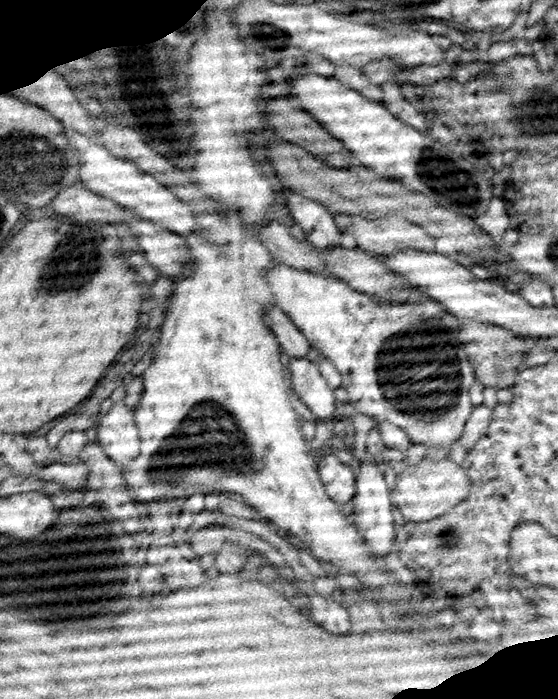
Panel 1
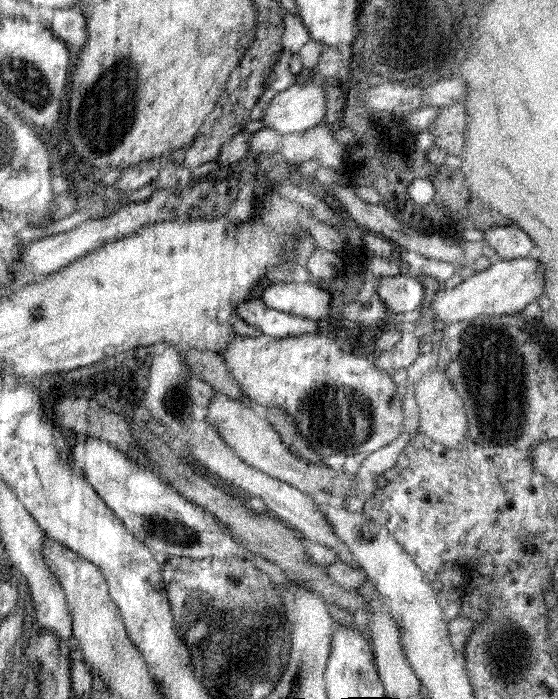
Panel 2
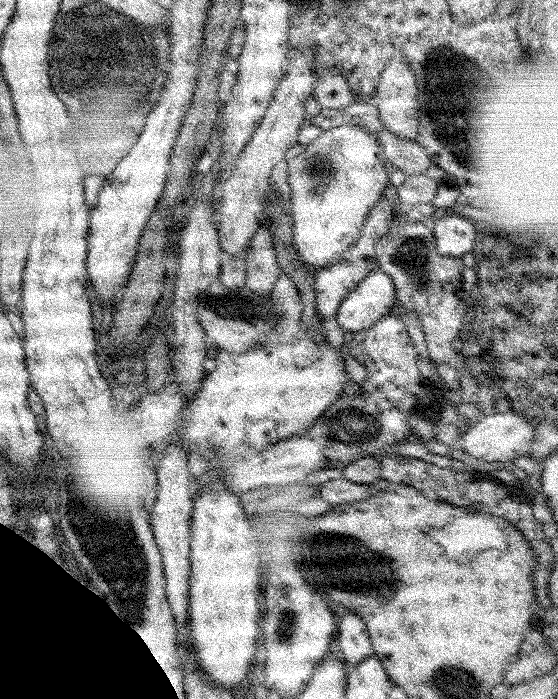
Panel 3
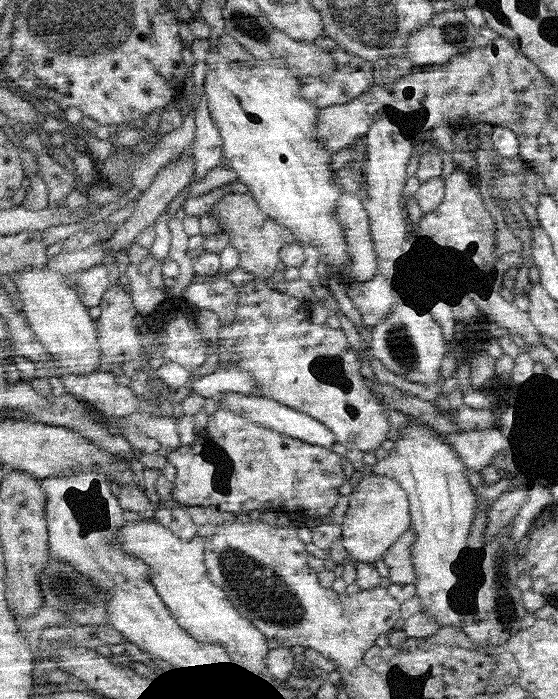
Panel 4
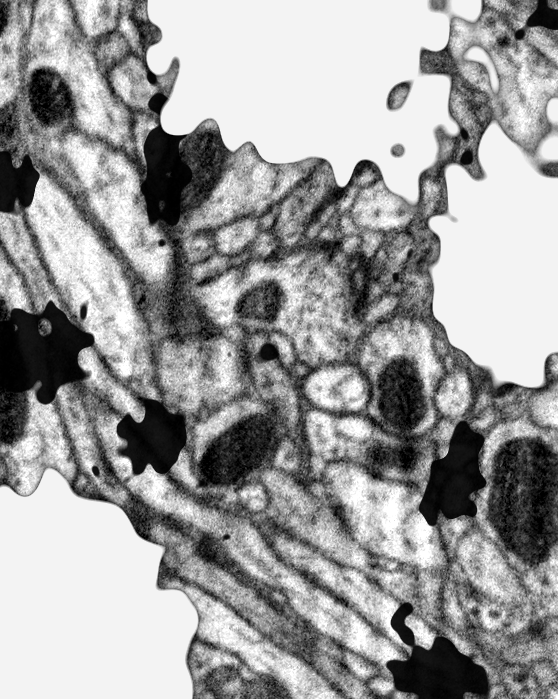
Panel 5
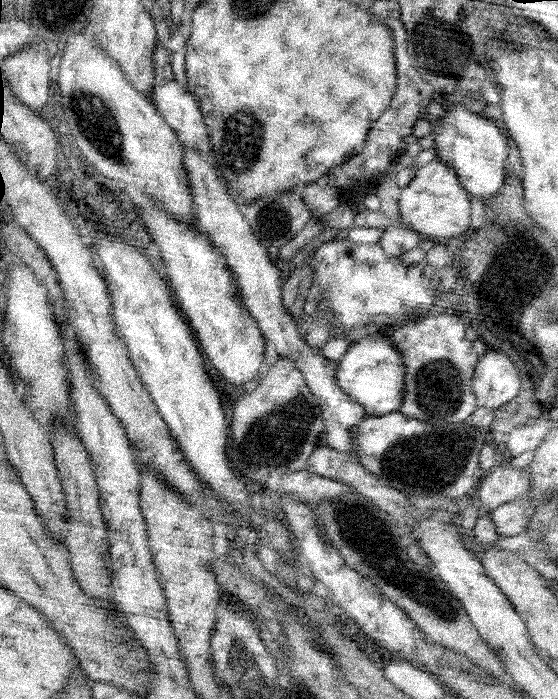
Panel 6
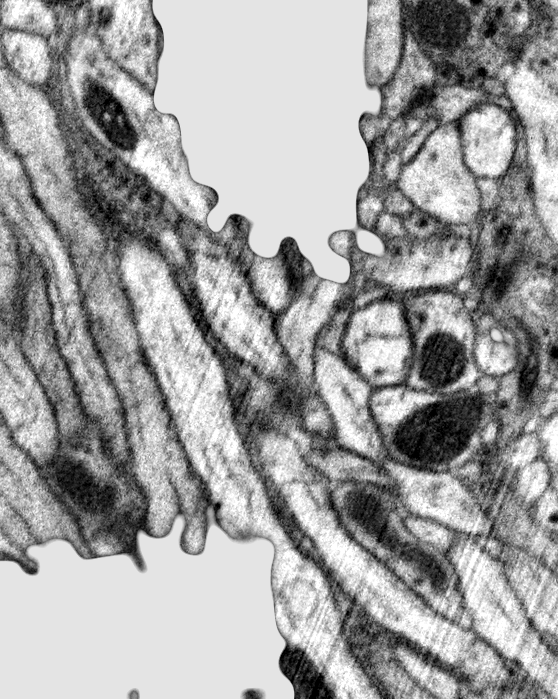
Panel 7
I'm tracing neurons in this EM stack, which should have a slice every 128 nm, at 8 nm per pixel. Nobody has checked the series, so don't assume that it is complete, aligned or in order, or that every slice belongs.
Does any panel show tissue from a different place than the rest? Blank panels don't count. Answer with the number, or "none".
4

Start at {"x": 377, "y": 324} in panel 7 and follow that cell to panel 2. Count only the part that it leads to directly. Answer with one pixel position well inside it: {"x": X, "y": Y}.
{"x": 303, "y": 299}

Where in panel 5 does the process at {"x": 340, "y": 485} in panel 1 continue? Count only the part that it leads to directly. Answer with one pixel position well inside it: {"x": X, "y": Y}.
{"x": 454, "y": 397}

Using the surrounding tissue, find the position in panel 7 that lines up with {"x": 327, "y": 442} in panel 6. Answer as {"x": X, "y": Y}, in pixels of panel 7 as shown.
{"x": 326, "y": 413}

